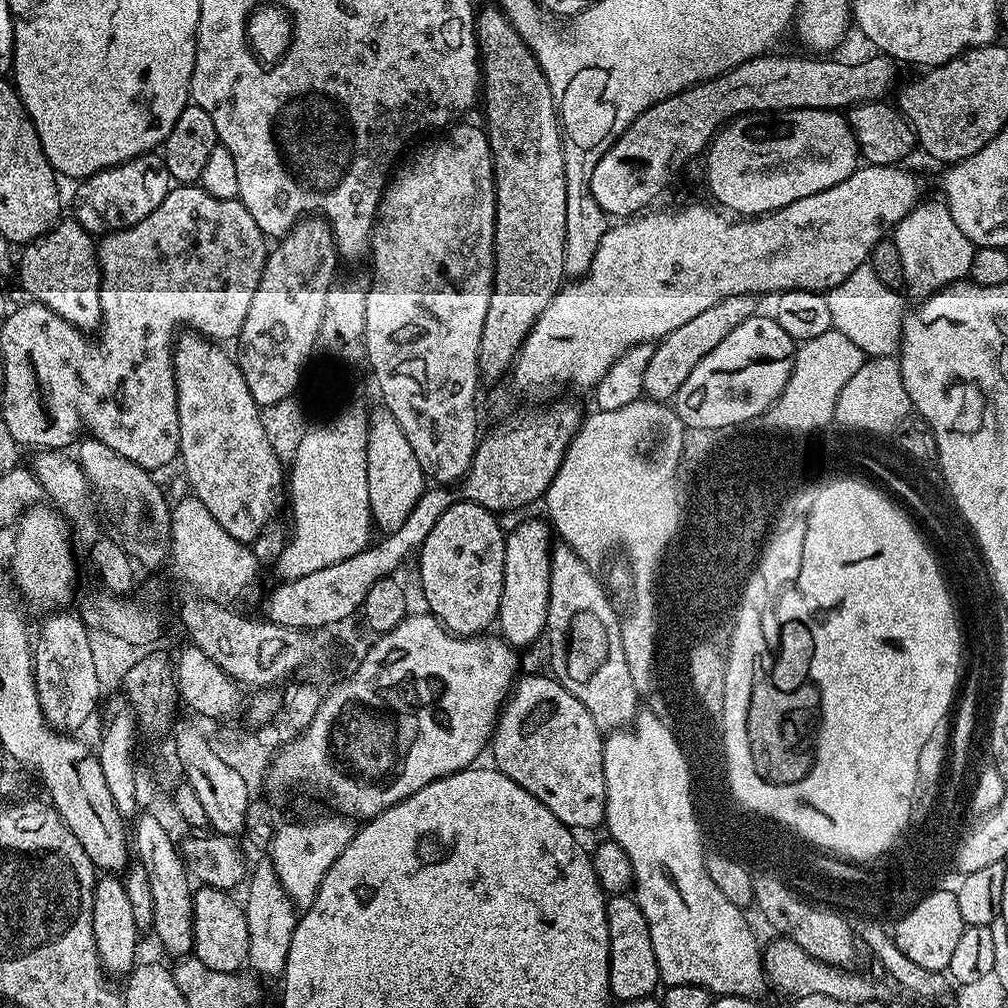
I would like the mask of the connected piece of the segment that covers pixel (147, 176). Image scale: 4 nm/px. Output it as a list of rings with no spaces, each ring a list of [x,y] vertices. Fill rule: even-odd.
[[[155,151],[143,152],[133,160],[116,164],[92,176],[85,176],[75,185],[76,212],[74,219],[86,231],[93,234],[116,232],[120,228],[132,228],[146,214],[158,210],[158,206],[166,198],[173,187],[172,175],[166,170],[163,155]]]

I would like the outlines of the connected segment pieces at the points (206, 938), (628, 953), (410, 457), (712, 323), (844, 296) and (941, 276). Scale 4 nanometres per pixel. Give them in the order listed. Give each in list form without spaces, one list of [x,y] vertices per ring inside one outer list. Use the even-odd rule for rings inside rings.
[[[200,886],[192,897],[194,910],[194,942],[192,952],[210,970],[239,973],[248,964],[250,937],[247,930],[247,916],[241,901],[232,897],[231,891]]]
[[[628,894],[607,897],[606,922],[610,930],[610,990],[615,999],[647,1000],[655,988],[661,987],[658,958],[654,958],[654,942],[650,942],[650,926],[640,903]]]
[[[383,406],[372,408],[368,417],[369,441],[366,442],[366,473],[367,483],[370,492],[370,510],[375,527],[381,528],[381,533],[387,534],[398,530],[406,518],[410,518],[410,512],[422,494],[426,491],[426,477],[422,466],[418,466],[418,458],[414,458],[414,449],[410,447],[410,442],[406,434],[402,434],[402,426],[398,426],[398,418],[390,414],[390,410]]]
[[[756,296],[726,298],[720,304],[710,306],[710,310],[698,314],[698,318],[690,318],[686,326],[678,326],[678,330],[659,341],[653,349],[649,365],[646,366],[643,395],[647,399],[663,402],[675,398],[686,378],[690,378],[694,366],[698,366],[698,362],[702,362],[702,358],[706,358],[706,354],[710,354],[710,350],[714,350],[714,346],[718,346],[718,342],[722,342],[722,338],[726,338],[730,330],[735,330],[736,327],[742,326],[742,322],[757,315],[756,302]]]
[[[870,262],[858,266],[849,278],[827,293],[833,329],[850,338],[866,356],[895,355],[903,343],[906,319],[902,296],[880,280]]]
[[[921,202],[907,221],[912,225],[912,252],[899,252],[899,257],[905,271],[904,284],[908,288],[912,287],[921,292],[921,297],[927,298],[950,284],[961,283],[971,273],[977,247],[966,238],[966,234],[962,234],[962,230],[958,230],[947,204]]]

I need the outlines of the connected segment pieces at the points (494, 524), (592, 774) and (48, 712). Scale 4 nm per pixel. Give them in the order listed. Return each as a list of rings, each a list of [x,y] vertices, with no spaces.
[[[463,498],[449,503],[448,509],[434,522],[434,530],[418,549],[420,556],[420,588],[424,591],[427,611],[435,616],[455,636],[478,636],[489,631],[497,623],[504,581],[505,529],[500,529],[497,513],[491,512],[472,500]]]
[[[521,675],[517,679],[511,693],[510,699],[505,703],[497,721],[496,731],[493,732],[490,741],[490,756],[494,761],[495,767],[501,772],[505,772],[514,782],[518,782],[518,786],[522,786],[522,790],[526,790],[530,794],[534,794],[534,798],[538,798],[538,802],[542,802],[542,806],[546,806],[546,810],[550,810],[550,814],[554,814],[554,818],[558,818],[558,822],[562,822],[573,830],[581,830],[580,828],[596,828],[605,823],[604,815],[606,814],[606,770],[604,769],[604,742],[605,737],[602,730],[594,722],[594,718],[590,718],[590,714],[586,710],[586,706],[582,706],[582,702],[578,702],[578,698],[574,698],[574,694],[570,694],[570,690],[566,690],[560,685],[560,681],[551,675],[545,676],[524,676]]]
[[[56,610],[40,628],[40,640],[34,644],[34,667],[37,685],[40,688],[40,705],[49,724],[57,732],[71,733],[88,720],[88,708],[92,708],[102,697],[94,674],[94,663],[90,652],[88,628],[80,621],[75,611]]]

